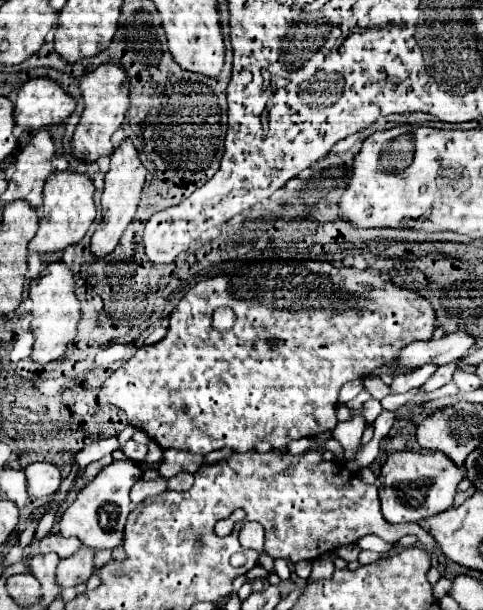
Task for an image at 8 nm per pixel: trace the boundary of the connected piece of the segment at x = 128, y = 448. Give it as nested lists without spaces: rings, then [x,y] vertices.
[[[128,439],[126,443],[124,443],[124,447],[122,447],[122,453],[128,457],[128,459],[132,459],[132,461],[138,461],[138,463],[144,463],[144,457],[146,457],[146,445],[138,445],[136,441],[132,441],[132,439]]]

